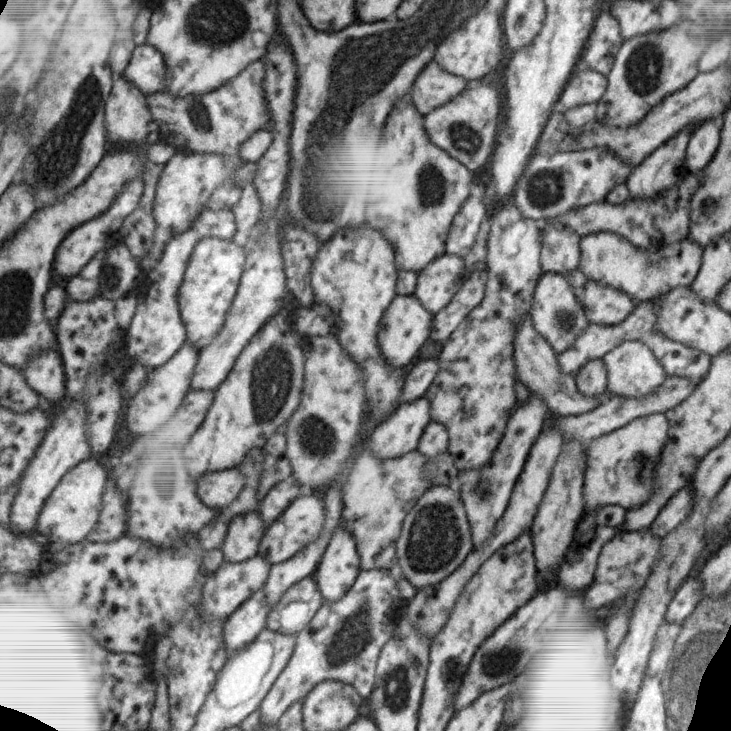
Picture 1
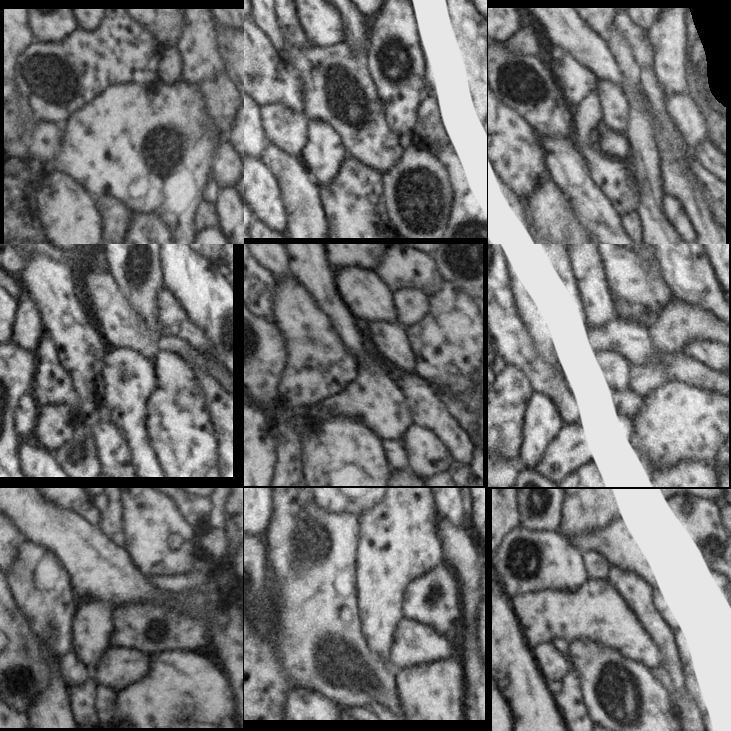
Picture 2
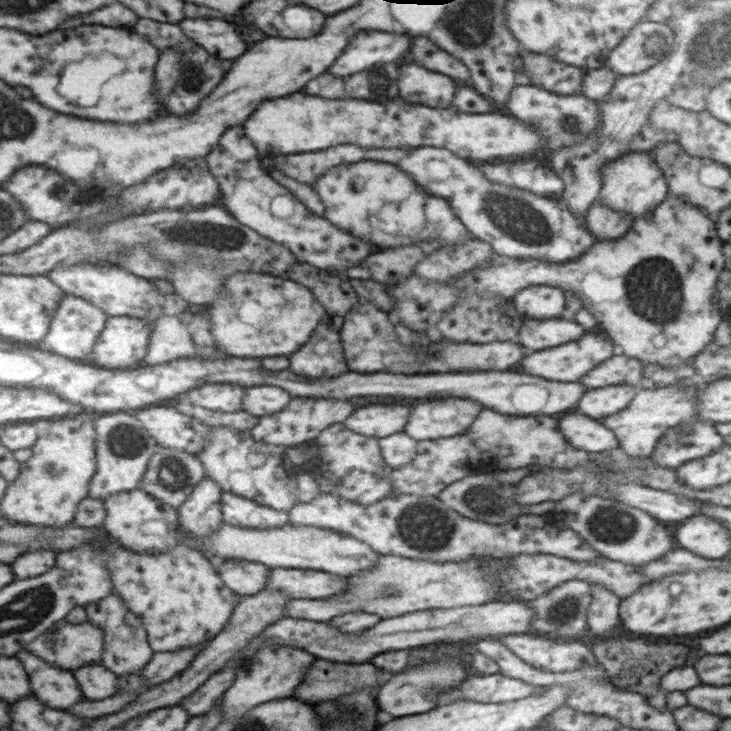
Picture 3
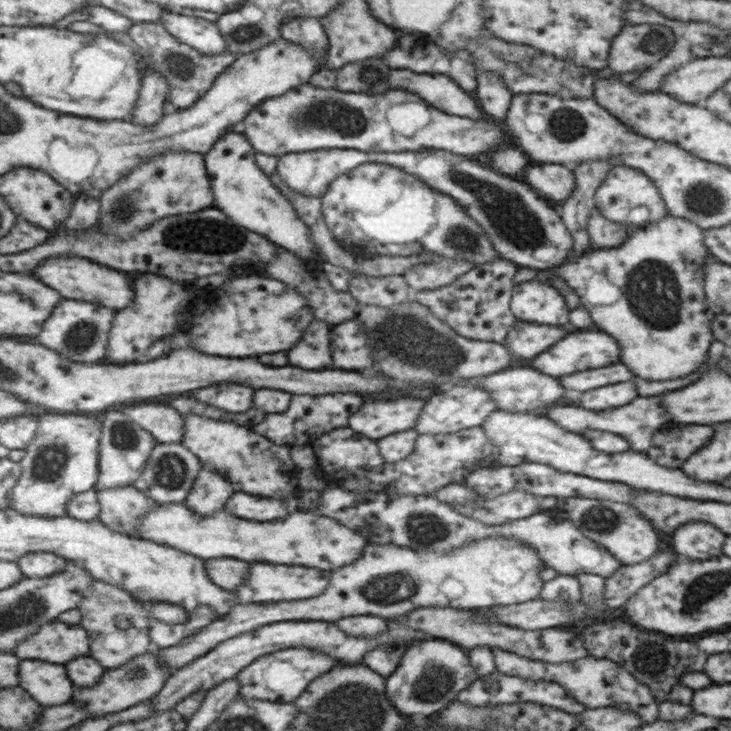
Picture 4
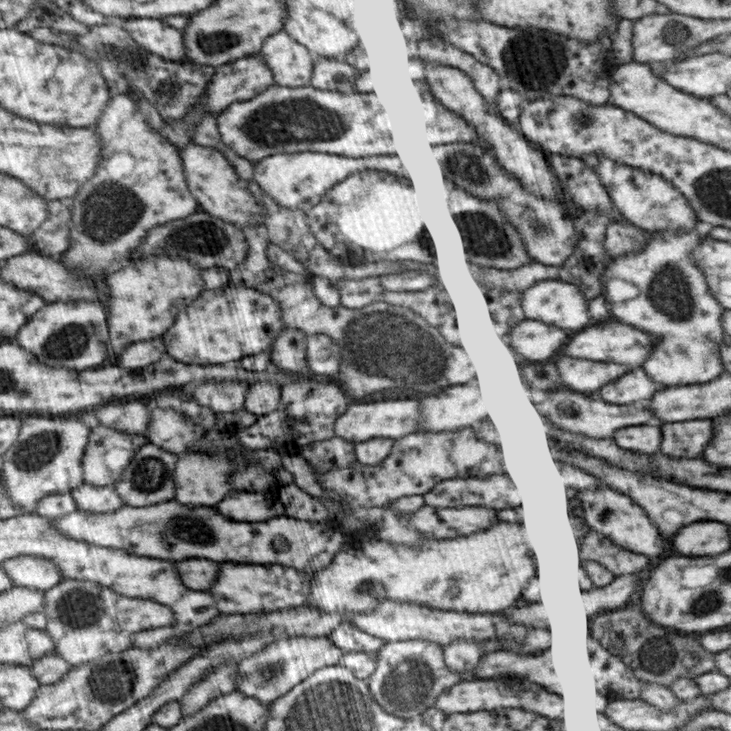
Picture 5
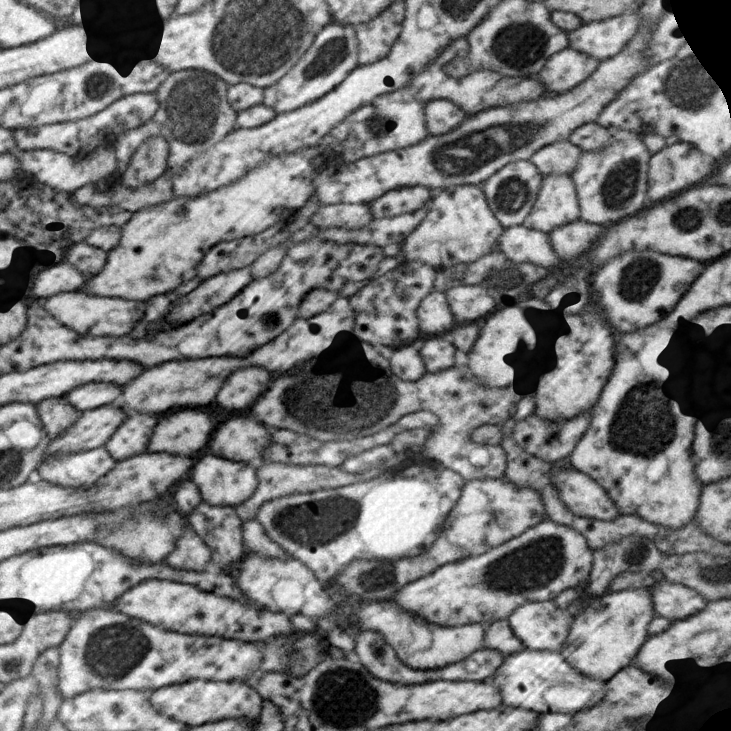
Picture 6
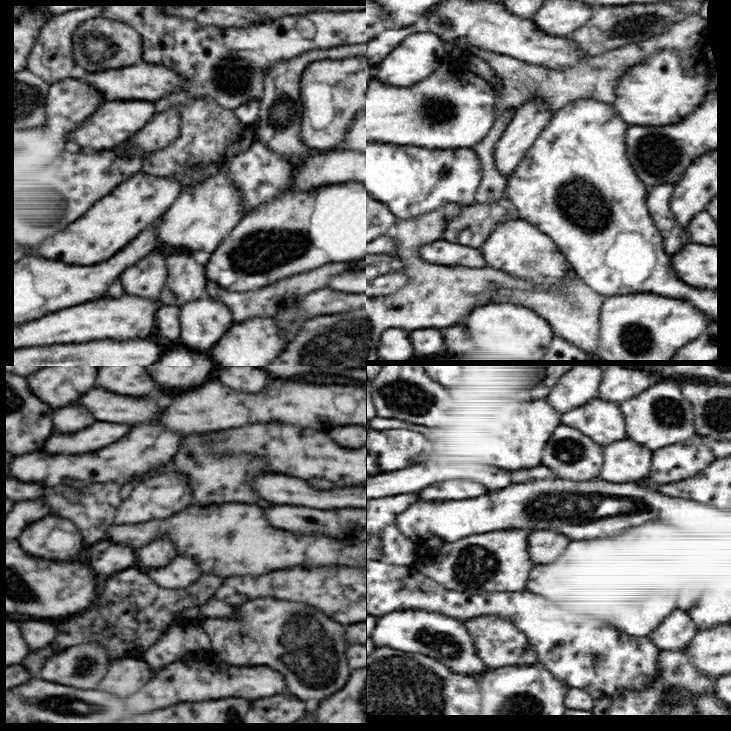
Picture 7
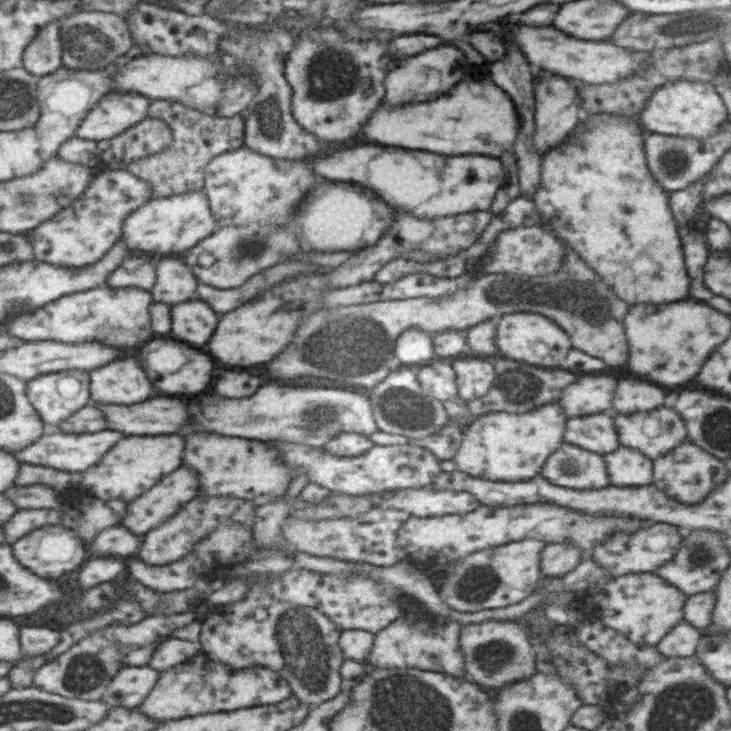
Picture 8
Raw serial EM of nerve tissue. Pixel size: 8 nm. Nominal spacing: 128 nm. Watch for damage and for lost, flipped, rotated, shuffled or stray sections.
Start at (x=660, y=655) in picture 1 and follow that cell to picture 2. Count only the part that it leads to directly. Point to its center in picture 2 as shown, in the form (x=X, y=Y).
(x=683, y=110)

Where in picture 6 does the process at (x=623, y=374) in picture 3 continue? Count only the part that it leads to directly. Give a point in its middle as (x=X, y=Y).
(x=185, y=431)

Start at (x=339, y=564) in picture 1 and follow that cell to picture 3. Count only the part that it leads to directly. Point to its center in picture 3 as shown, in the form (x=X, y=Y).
(x=584, y=435)

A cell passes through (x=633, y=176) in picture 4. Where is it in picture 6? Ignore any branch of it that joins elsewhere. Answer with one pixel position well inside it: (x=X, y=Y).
(x=173, y=606)

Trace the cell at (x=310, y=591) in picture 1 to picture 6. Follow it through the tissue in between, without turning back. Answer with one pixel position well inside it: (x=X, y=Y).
(x=130, y=438)

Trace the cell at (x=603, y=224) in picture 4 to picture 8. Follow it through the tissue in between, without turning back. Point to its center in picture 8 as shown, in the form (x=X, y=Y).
(x=137, y=273)

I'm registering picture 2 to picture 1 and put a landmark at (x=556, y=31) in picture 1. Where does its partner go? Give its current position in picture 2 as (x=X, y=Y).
(x=524, y=718)

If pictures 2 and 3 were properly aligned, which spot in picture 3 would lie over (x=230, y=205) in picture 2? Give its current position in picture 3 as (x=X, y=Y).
(x=575, y=332)

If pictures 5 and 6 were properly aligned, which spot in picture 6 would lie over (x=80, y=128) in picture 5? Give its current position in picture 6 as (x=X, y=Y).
(x=703, y=490)

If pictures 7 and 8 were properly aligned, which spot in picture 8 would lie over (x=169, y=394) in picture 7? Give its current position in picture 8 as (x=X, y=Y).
(x=164, y=402)

